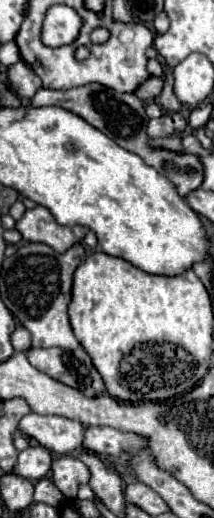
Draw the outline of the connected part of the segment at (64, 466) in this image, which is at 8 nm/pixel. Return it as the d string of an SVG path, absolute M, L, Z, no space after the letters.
M64 456L52 462L52 482L70 500L76 498L78 486L90 480L90 470L78 458Z

